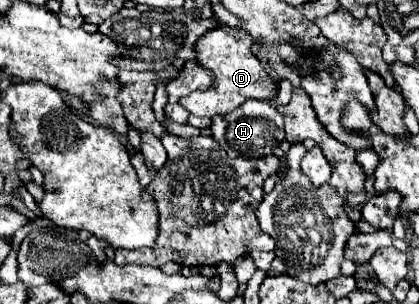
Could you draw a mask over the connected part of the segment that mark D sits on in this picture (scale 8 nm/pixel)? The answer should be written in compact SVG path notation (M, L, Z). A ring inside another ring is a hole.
M216 27L214 31L208 31L202 35L196 43L198 49L198 63L202 67L210 69L216 75L216 81L206 89L206 91L196 91L188 97L184 97L180 103L196 117L216 117L216 115L226 115L240 107L248 99L258 99L258 101L274 101L276 97L276 83L272 77L266 73L262 63L250 53L252 41L248 39L248 33L244 29L232 29L232 27Z

